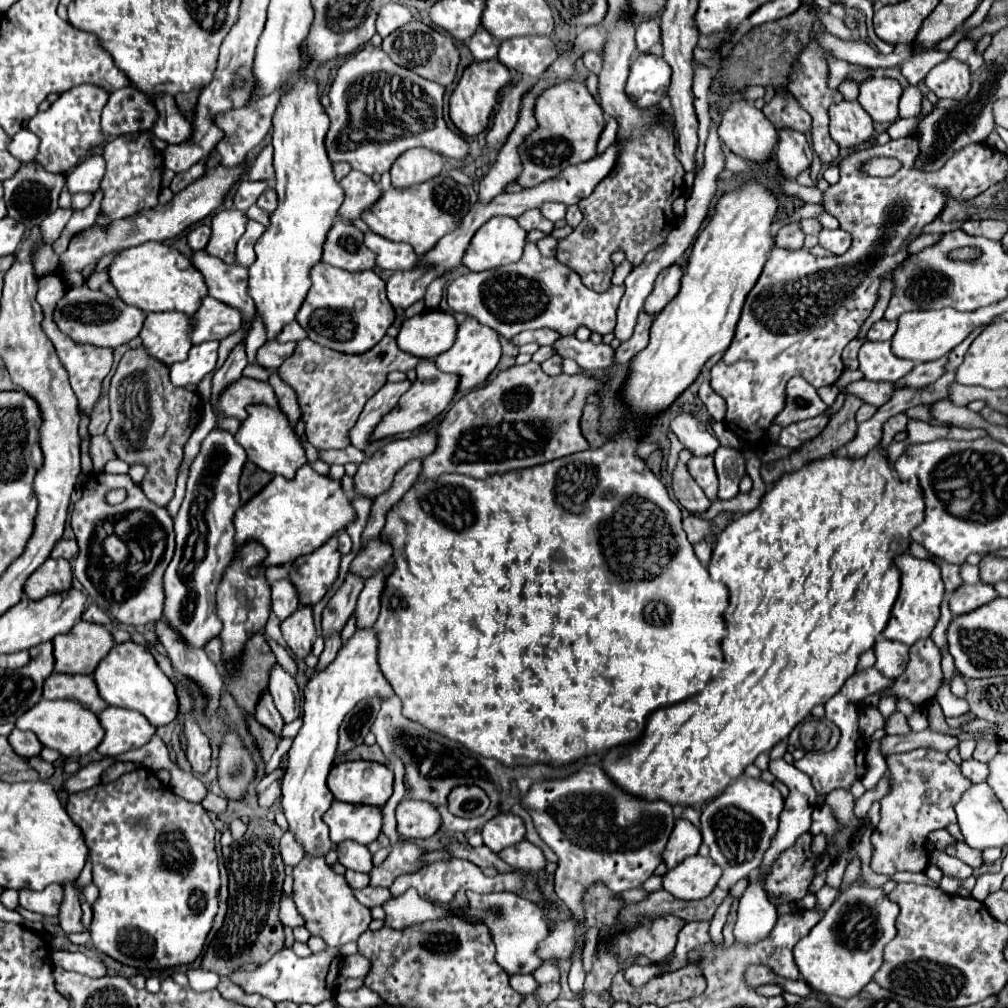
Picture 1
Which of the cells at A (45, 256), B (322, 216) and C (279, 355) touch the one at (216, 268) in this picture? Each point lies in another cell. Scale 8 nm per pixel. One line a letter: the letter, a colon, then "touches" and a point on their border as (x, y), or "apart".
A: apart
B: touches (248, 292)
C: apart

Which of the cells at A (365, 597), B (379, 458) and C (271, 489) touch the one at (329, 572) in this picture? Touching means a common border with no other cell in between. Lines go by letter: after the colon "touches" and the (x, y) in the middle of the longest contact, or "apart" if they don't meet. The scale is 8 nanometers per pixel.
A: apart
B: apart
C: touches (313, 550)

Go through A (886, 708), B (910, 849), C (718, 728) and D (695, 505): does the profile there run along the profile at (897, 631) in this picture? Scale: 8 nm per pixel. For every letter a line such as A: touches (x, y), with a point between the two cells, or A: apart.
A: apart
B: apart
C: touches (898, 589)
D: apart

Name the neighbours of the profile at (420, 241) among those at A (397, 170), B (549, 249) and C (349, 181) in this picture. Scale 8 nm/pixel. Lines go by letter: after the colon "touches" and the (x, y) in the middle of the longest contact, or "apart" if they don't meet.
A: touches (417, 184)
B: apart
C: touches (371, 206)

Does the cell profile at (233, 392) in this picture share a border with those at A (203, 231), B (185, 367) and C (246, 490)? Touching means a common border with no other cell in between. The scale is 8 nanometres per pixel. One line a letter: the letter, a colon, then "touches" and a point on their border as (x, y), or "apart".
A: apart
B: apart
C: apart

